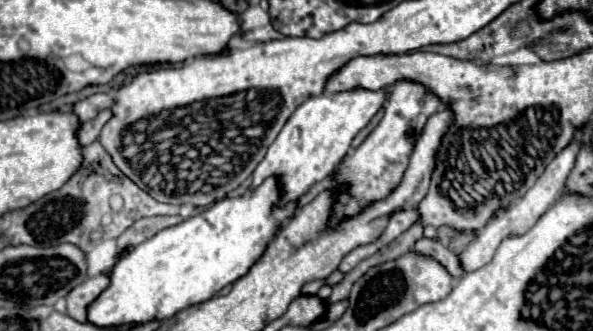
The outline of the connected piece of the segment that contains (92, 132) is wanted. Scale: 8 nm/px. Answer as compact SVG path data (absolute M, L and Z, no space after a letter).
M102 110L102 114L96 114L96 118L92 118L90 122L80 124L80 128L76 130L78 144L80 144L80 146L88 146L88 144L92 144L92 142L98 138L102 126L106 124L106 120L108 120L110 116L112 116L110 110Z

